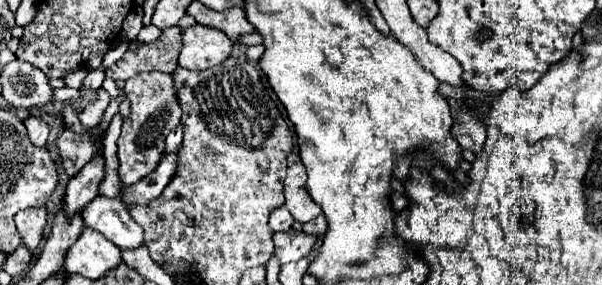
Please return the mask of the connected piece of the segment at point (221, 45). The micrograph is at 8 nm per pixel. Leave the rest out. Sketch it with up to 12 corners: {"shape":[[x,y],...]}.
{"shape":[[206,25],[184,29],[178,65],[210,69],[228,59],[228,35]]}

